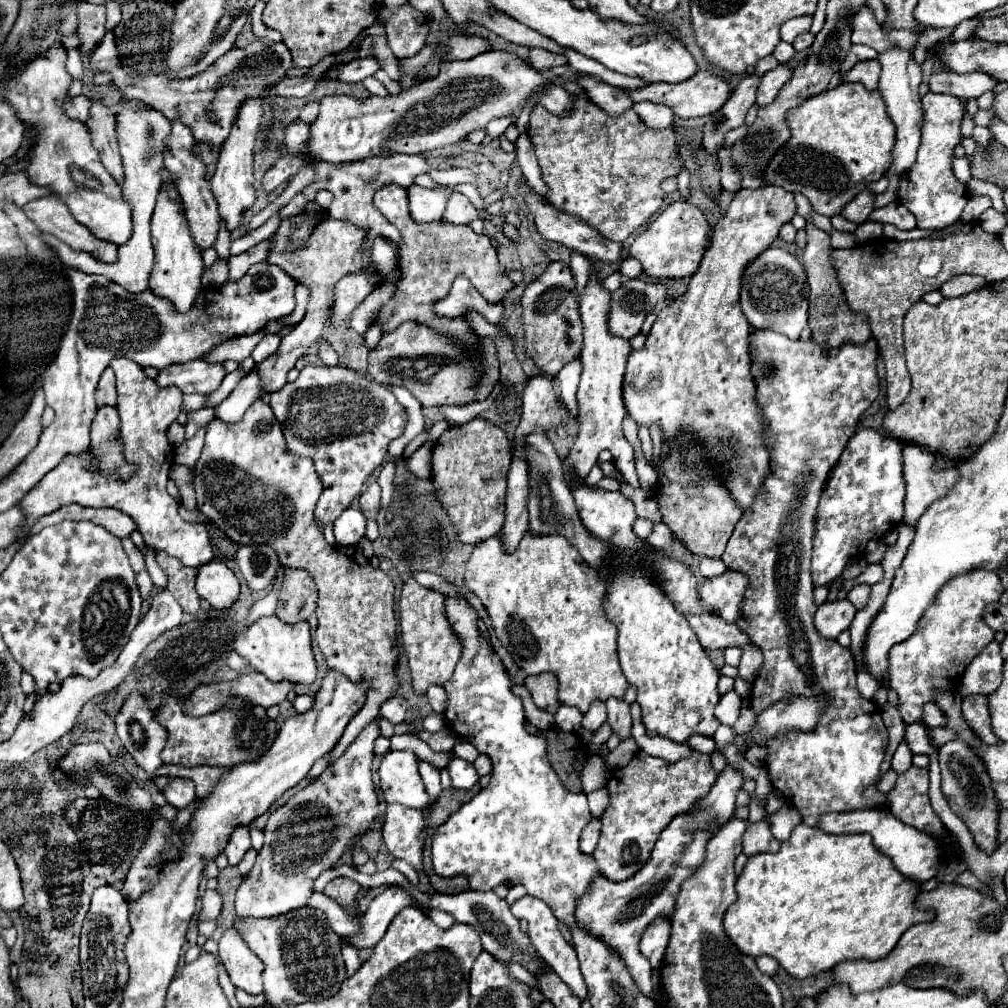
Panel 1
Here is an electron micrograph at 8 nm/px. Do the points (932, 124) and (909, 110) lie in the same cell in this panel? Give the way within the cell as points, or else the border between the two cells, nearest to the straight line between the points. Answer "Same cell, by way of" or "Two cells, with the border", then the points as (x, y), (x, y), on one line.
Two cells, with the border (900, 176), (906, 174), (911, 169), (911, 166), (913, 166), (915, 160), (917, 159), (917, 152), (921, 143), (920, 123), (923, 119), (921, 97)

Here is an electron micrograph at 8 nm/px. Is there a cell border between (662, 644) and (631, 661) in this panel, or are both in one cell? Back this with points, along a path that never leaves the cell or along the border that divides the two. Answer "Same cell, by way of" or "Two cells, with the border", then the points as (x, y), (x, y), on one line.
Same cell, by way of (645, 648)

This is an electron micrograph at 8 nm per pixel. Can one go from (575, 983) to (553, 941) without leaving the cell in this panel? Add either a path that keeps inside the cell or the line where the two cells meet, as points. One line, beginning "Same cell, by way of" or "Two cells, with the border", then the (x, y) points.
Same cell, by way of (570, 960)

